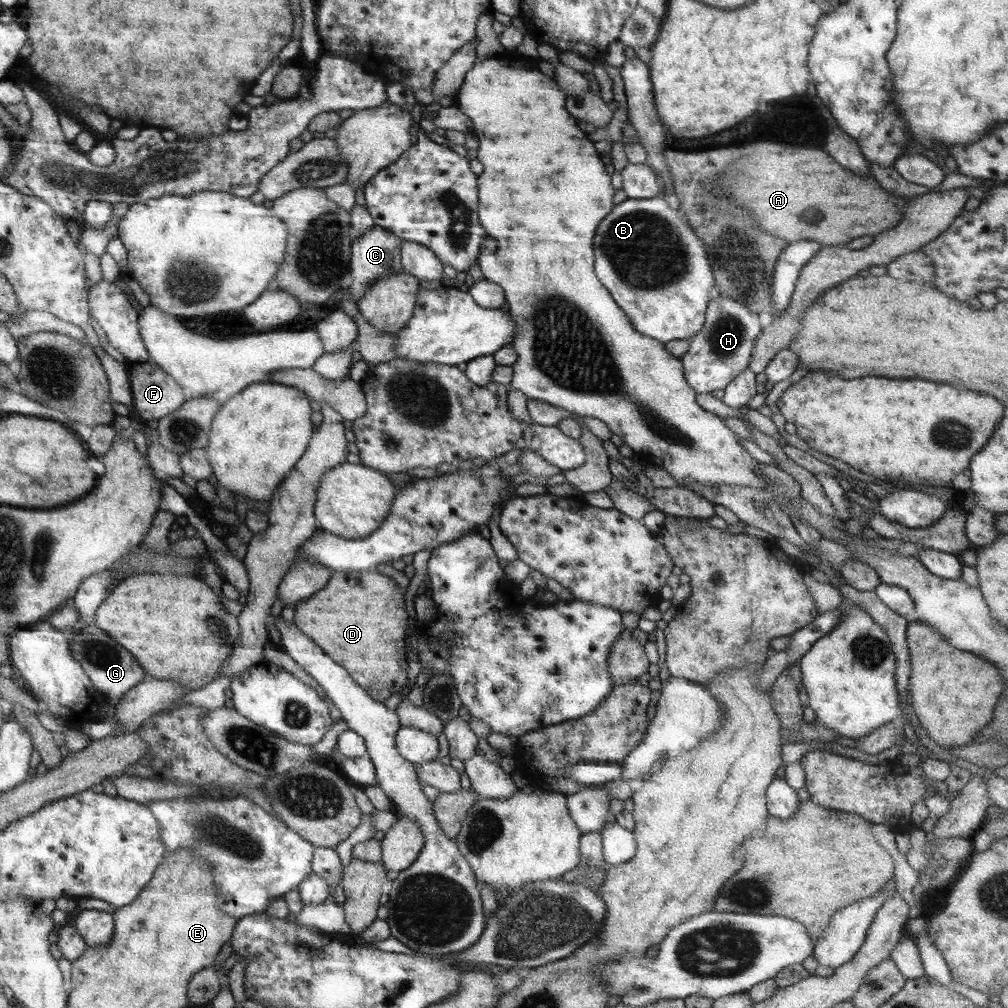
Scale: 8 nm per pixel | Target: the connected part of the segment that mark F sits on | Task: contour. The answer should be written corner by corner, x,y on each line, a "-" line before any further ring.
150,360
129,365
129,380
135,414
144,420
168,417
188,400
177,380

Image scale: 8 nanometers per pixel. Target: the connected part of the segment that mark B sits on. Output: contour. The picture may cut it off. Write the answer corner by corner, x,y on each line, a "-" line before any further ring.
663,196
649,199
630,198
617,204
612,212
609,212
596,227
596,236
594,236
594,264
593,271
598,280
610,291
610,296
616,301
616,305
626,312
632,327
639,334
649,338
654,338
658,342
666,343
674,340
686,340
690,342
694,335
702,330
702,325
706,323
706,308
710,302
708,297
709,290
715,286
715,280
710,266
709,254
706,252
705,244
697,237
694,229
687,223
686,218
679,209
671,208

